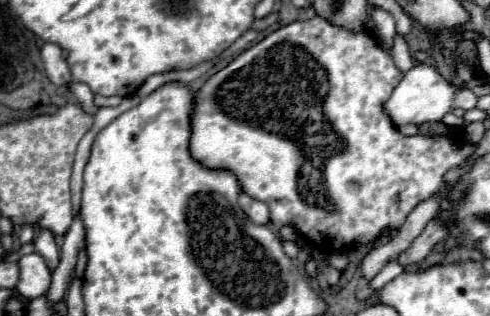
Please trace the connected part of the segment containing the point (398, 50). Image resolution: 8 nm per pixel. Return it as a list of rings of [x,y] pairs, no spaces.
[[[401,35],[395,37],[395,43],[393,43],[393,49],[391,49],[391,57],[395,61],[395,65],[399,67],[399,71],[407,73],[407,69],[411,69],[415,65],[415,61],[411,59],[409,55],[409,49],[407,49],[407,43]]]

